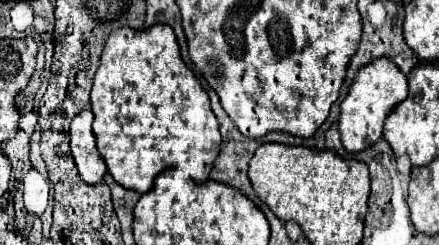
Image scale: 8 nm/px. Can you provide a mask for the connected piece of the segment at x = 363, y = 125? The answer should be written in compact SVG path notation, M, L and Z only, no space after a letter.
M375 58L369 66L363 66L353 80L347 98L341 102L339 114L339 134L341 142L349 152L367 150L377 142L383 132L383 122L387 114L407 98L407 76L389 62L389 58Z

